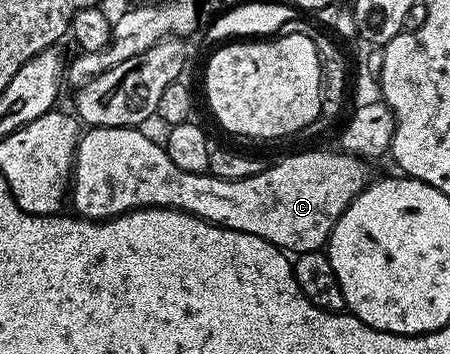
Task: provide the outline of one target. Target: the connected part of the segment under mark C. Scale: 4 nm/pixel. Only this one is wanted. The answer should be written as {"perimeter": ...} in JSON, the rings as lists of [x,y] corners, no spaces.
{"perimeter":[[[90,127],[77,140],[77,151],[73,154],[73,174],[71,176],[71,203],[72,210],[82,219],[114,219],[117,215],[125,215],[129,211],[137,211],[141,207],[174,207],[177,211],[185,211],[200,219],[206,219],[216,227],[226,227],[239,233],[251,233],[255,237],[263,237],[271,245],[280,247],[286,253],[300,253],[303,251],[320,251],[329,242],[329,235],[333,232],[333,226],[339,221],[339,217],[351,205],[351,201],[360,191],[365,190],[371,182],[371,176],[367,168],[366,160],[358,159],[355,155],[347,155],[340,149],[334,151],[301,151],[298,155],[289,155],[278,163],[266,166],[255,177],[243,177],[242,179],[220,179],[211,174],[187,173],[187,169],[179,169],[171,157],[167,157],[164,146],[144,135],[144,130],[135,127]]]}

